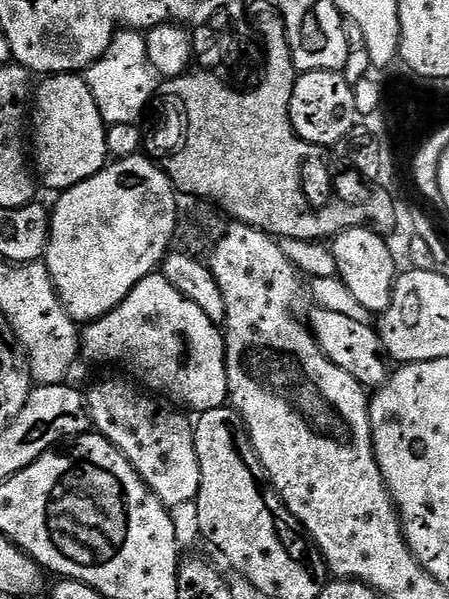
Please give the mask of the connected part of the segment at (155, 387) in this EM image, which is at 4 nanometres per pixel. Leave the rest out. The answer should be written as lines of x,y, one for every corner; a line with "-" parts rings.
159,271
141,279
141,283
137,283
137,287
133,287
126,299
113,307
113,311
82,326
81,357
95,365
124,365
127,369
135,369
136,375
144,381
142,384
152,394
162,395
176,406
195,409
196,414
222,409
229,401
227,347
220,326
212,323
209,315
197,307
197,303
185,299
185,295
181,295
181,291
177,291
177,287
166,281

